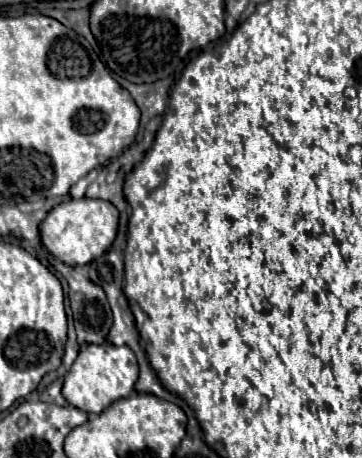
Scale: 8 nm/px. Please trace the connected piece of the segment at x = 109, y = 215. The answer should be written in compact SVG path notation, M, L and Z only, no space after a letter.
M87 197L69 199L49 211L41 223L41 241L57 261L63 261L67 265L85 265L101 257L111 247L117 235L117 221L119 211L109 201Z

